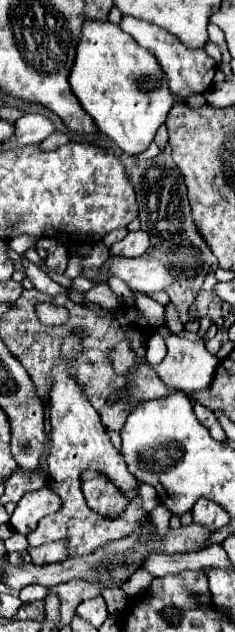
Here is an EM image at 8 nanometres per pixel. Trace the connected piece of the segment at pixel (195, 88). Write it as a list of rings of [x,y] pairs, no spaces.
[[[123,16],[119,26],[127,34],[131,34],[139,46],[151,50],[157,56],[163,72],[169,78],[169,88],[171,88],[171,92],[175,92],[177,98],[187,98],[189,94],[203,94],[213,84],[217,62],[211,56],[207,56],[207,52],[203,48],[187,48],[183,42],[179,42],[179,38],[171,36],[171,32],[167,32],[159,26],[153,26],[145,20],[133,18],[133,16]]]

